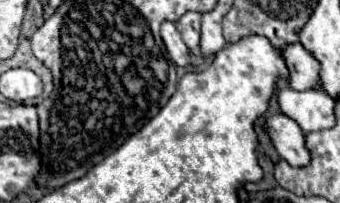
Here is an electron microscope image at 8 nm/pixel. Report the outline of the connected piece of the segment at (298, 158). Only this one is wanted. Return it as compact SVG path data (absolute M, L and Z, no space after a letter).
M271 116L267 120L267 134L271 136L279 156L285 158L291 166L307 166L311 162L311 154L305 146L305 134L299 124L289 116Z

